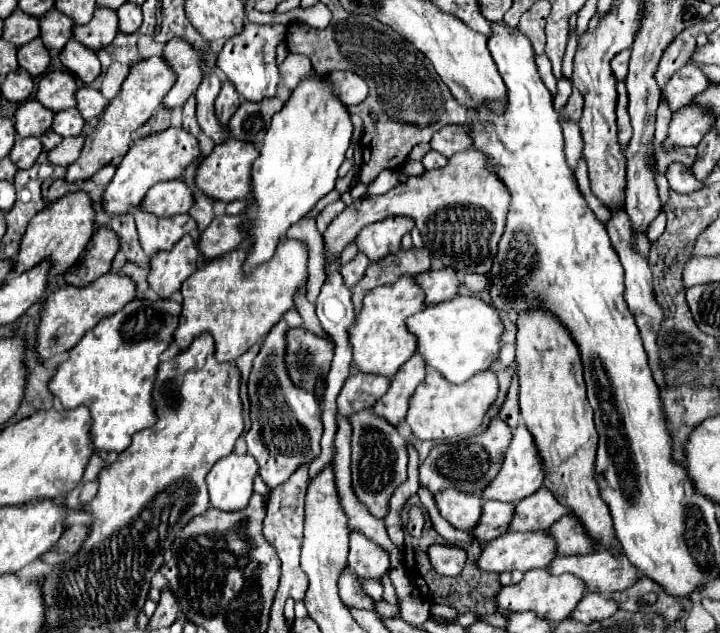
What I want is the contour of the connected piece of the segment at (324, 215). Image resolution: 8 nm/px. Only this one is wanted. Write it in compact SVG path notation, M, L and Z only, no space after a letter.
M338 199L323 209L323 211L316 217L316 226L321 235L323 235L332 220L345 208L345 203L341 199Z

